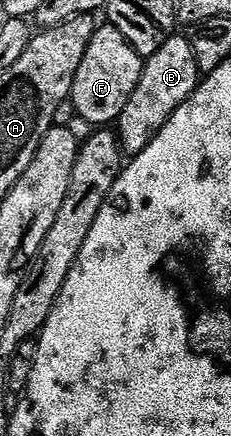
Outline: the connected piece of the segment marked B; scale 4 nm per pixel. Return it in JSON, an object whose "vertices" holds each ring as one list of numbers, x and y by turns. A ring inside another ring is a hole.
{"vertices":[[181,32,174,33,149,58,144,59,141,67,141,79,119,119,119,137,121,149,132,156,143,152,148,144,165,125,167,120,188,100,203,81,203,71,195,60,192,41,184,38]]}

